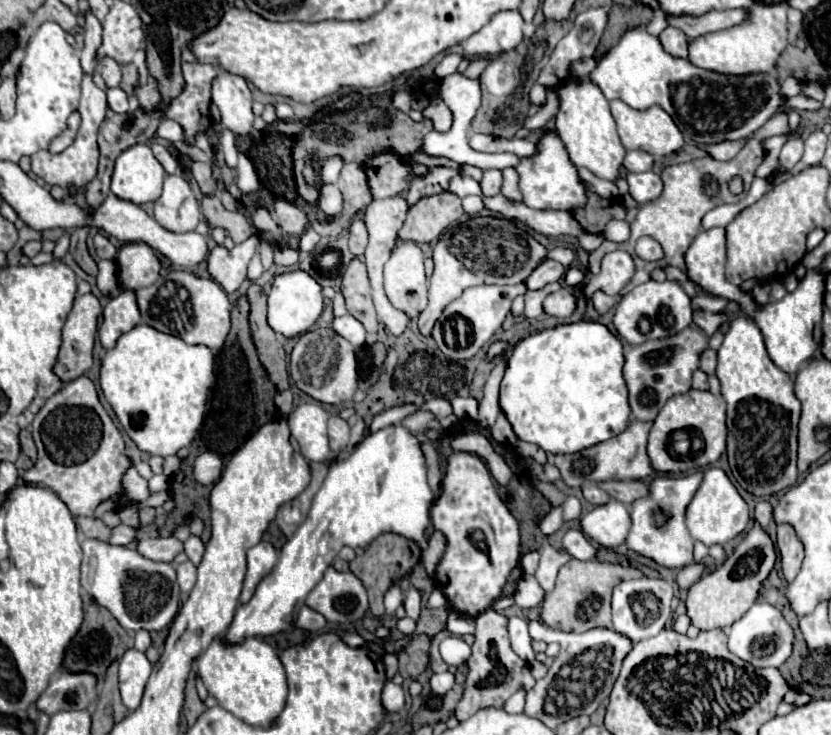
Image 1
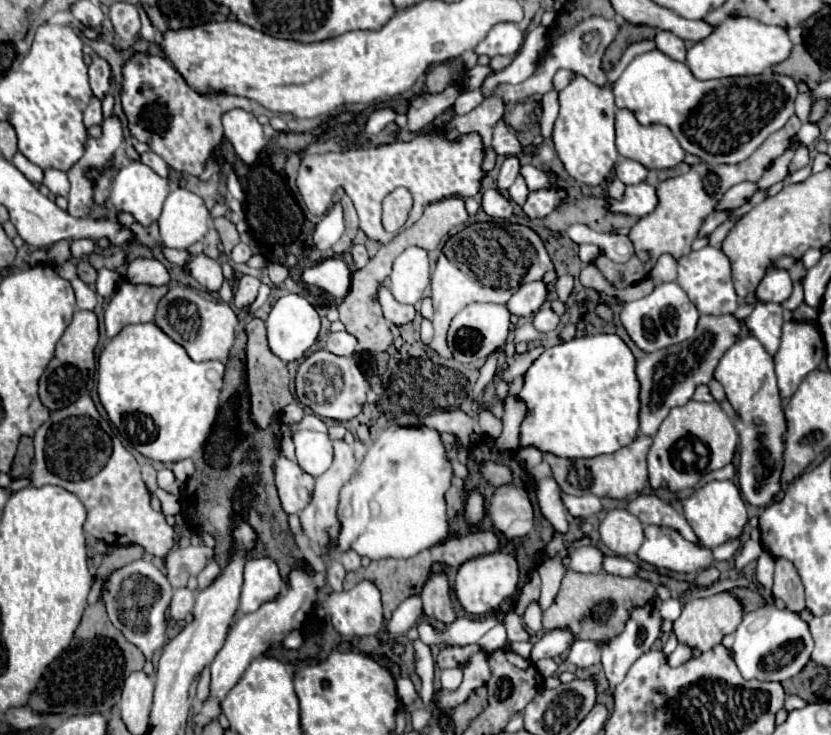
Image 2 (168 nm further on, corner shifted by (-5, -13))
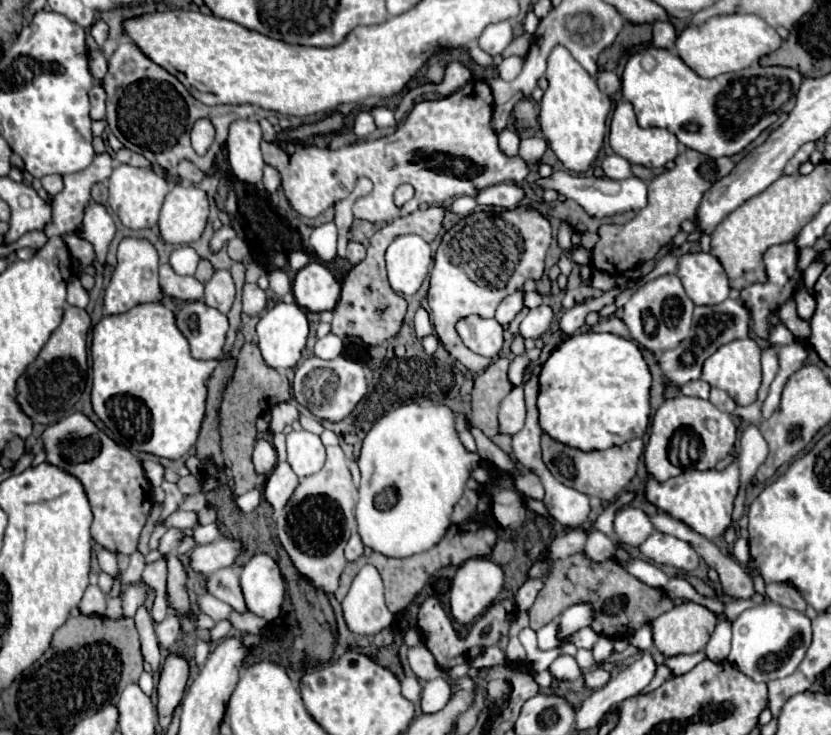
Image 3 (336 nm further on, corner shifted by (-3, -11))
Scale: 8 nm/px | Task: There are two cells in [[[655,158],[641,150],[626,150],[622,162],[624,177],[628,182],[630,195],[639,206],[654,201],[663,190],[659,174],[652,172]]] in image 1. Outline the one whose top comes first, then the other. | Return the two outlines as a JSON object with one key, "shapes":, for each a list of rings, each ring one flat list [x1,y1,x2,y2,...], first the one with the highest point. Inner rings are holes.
{"shapes":[[[626,150,626,156,622,162,624,173,651,171,655,158,650,153,641,150]],[[651,171,627,172,624,177,628,182,630,195,639,206,654,201,663,190,662,179,659,174]]]}

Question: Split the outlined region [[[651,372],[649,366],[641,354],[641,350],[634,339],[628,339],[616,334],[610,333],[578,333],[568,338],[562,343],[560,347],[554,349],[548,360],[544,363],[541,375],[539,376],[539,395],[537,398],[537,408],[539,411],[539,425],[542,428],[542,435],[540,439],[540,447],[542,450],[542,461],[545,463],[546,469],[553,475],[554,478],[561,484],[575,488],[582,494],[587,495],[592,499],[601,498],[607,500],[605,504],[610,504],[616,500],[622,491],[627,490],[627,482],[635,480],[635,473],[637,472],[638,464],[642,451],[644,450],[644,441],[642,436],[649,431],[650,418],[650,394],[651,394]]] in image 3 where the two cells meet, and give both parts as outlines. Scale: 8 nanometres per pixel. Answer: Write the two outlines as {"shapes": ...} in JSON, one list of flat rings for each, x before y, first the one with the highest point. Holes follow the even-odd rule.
{"shapes":[[[578,333,568,338,567,341,562,343,560,347,554,349,548,360,544,363,541,375,539,376,539,395,537,398,537,408,539,411,539,425,541,425,542,433,547,433,551,438,565,444,566,446,571,446,573,448,578,448,585,452,593,450,607,450,613,448,613,446,621,446,625,442,634,440,634,438,641,438,645,435,645,432,649,431,649,421,650,418,650,394,651,394,651,372,649,371,649,366,641,354,641,350,634,339,628,339,616,334,610,333]],[[542,433,540,447,542,450,542,461,546,469,561,484,575,488,582,494,592,499,601,498,607,500,605,504,610,504,616,500,622,491,627,490,627,482,635,480,638,464,642,451,644,450,642,438,634,438,621,446,613,446,607,450,593,450,585,452,578,448,566,446,551,438,549,434]]]}

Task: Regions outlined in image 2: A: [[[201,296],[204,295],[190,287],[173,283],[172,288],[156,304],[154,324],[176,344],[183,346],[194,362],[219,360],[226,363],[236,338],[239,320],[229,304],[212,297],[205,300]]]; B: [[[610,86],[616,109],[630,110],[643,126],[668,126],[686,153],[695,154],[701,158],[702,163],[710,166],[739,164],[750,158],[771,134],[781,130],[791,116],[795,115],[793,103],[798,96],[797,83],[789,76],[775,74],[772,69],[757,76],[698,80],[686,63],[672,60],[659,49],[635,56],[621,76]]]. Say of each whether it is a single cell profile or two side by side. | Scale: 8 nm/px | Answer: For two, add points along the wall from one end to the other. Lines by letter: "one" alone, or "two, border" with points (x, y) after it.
A: one
B: one

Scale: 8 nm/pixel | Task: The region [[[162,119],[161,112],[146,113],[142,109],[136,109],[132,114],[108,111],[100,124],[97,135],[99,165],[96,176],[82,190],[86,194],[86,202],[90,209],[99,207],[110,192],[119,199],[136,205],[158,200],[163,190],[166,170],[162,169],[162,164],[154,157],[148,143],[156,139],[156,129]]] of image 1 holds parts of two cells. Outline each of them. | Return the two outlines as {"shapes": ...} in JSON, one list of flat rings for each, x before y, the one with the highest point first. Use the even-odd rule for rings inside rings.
{"shapes":[[[136,109,132,114,118,114,108,111,107,116,103,118,97,135,97,145,99,147,99,165,97,167,96,176,92,181,84,187,83,193,86,195,86,202,90,209,96,209,102,204,110,194,110,184,112,172,115,167,116,159,125,149,133,147,136,144,147,144,151,140,155,140,156,129,158,129,160,121,163,119,161,112,146,113,142,109]],[[149,144,125,149,116,159,110,190,119,199,136,205,156,202,163,190,166,170,154,157]]]}

